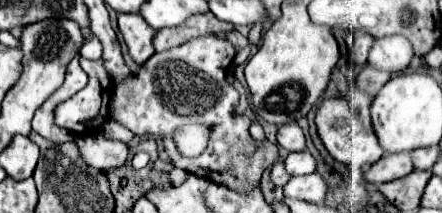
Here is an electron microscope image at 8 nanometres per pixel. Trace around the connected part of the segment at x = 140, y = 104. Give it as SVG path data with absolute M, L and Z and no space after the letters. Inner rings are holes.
M223 36L193 38L181 46L155 52L137 76L131 76L123 86L115 86L109 102L109 116L123 122L133 134L161 136L165 152L173 166L183 168L215 184L235 184L235 188L253 190L259 186L265 168L279 158L277 146L265 140L261 146L249 134L251 120L235 114L239 92L227 82L227 66L235 58L233 44ZM183 124L211 124L209 148L197 158L183 158L173 146L173 130Z

